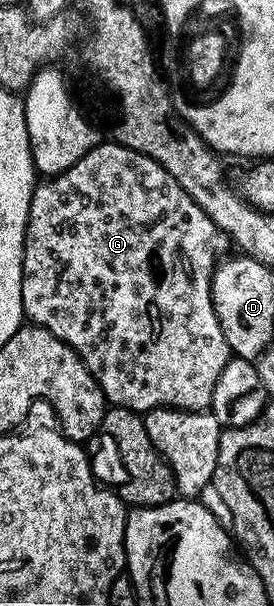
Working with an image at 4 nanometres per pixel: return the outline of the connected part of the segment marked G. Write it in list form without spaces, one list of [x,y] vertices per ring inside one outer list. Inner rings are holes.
[[[99,143],[77,163],[73,163],[73,167],[40,180],[31,190],[31,206],[23,240],[23,312],[28,322],[41,325],[53,335],[57,335],[57,339],[64,341],[83,360],[112,406],[129,409],[132,413],[140,415],[149,412],[150,409],[165,408],[188,409],[202,413],[210,410],[213,387],[217,387],[217,379],[221,379],[225,363],[233,356],[221,331],[221,323],[213,311],[211,298],[211,277],[215,273],[217,258],[228,252],[227,247],[229,248],[227,234],[215,226],[213,219],[209,219],[209,215],[205,215],[201,207],[197,207],[195,200],[180,187],[173,175],[169,175],[169,171],[165,171],[165,167],[161,167],[152,157],[147,157],[136,149],[118,143]]]

